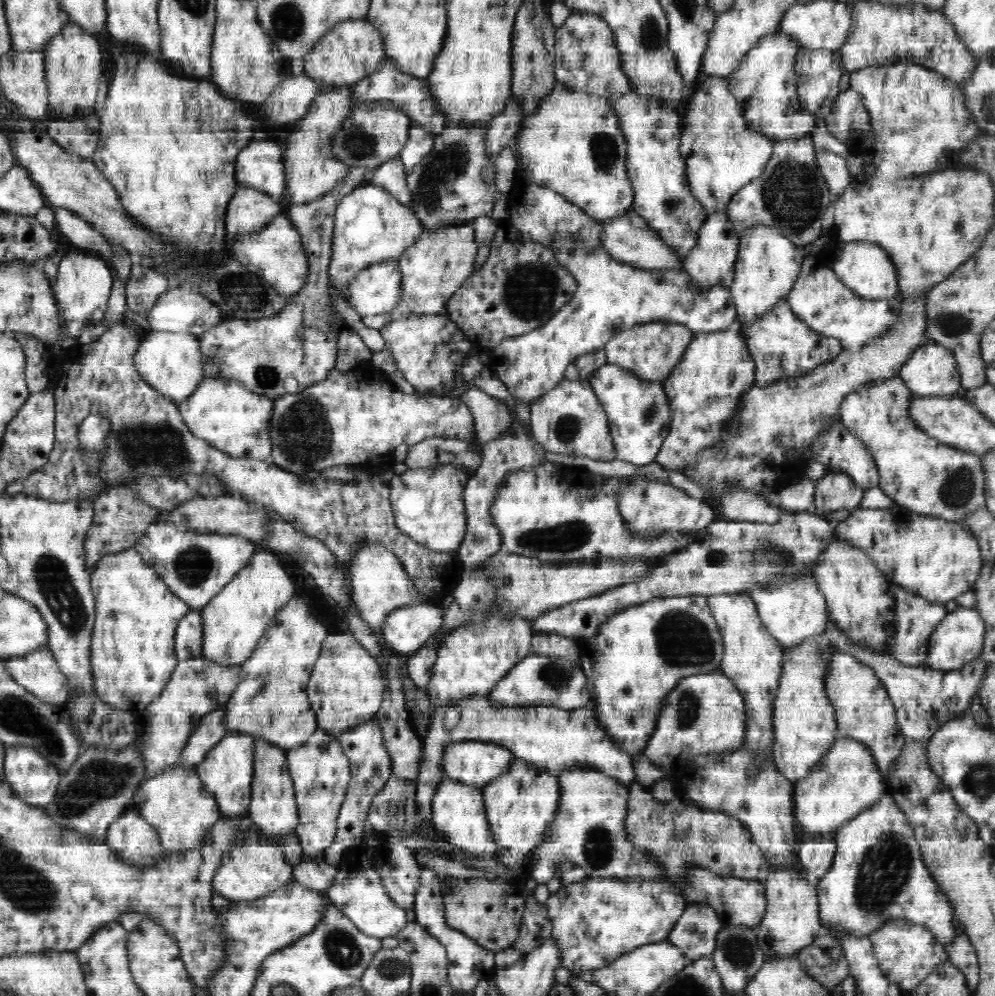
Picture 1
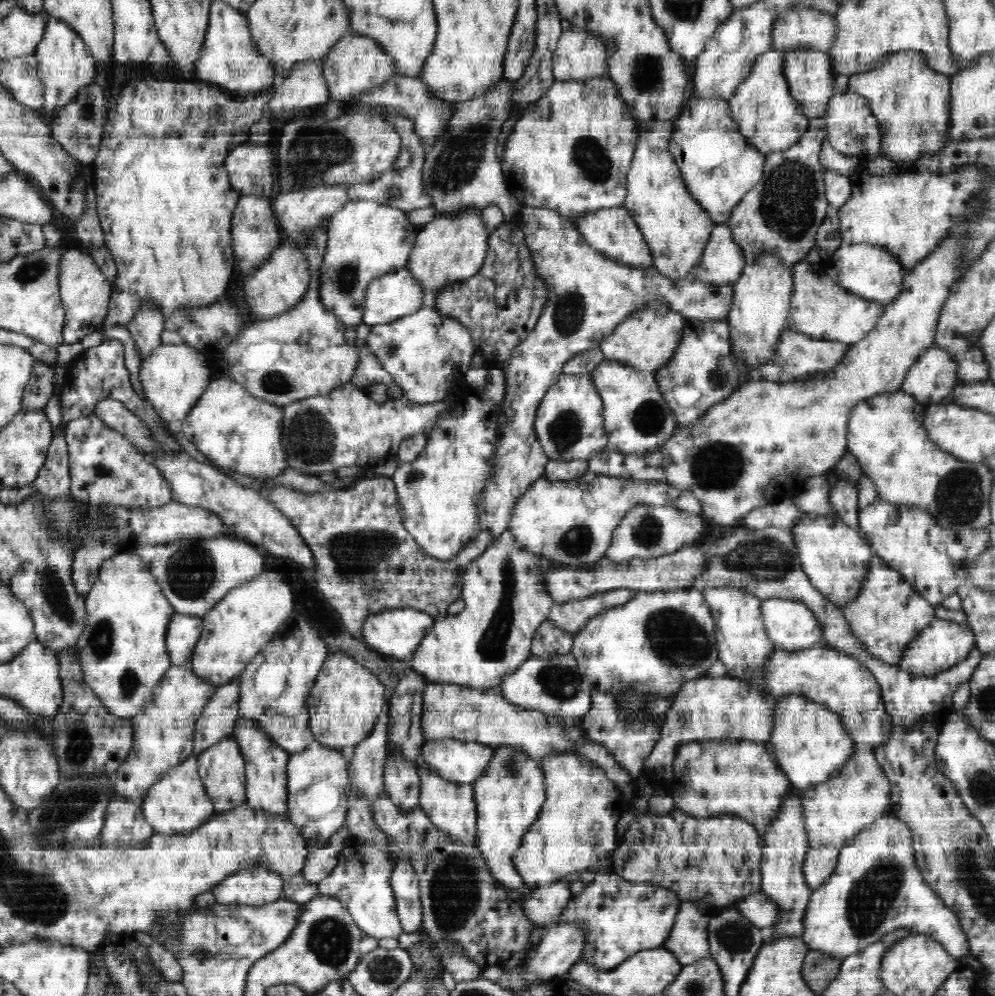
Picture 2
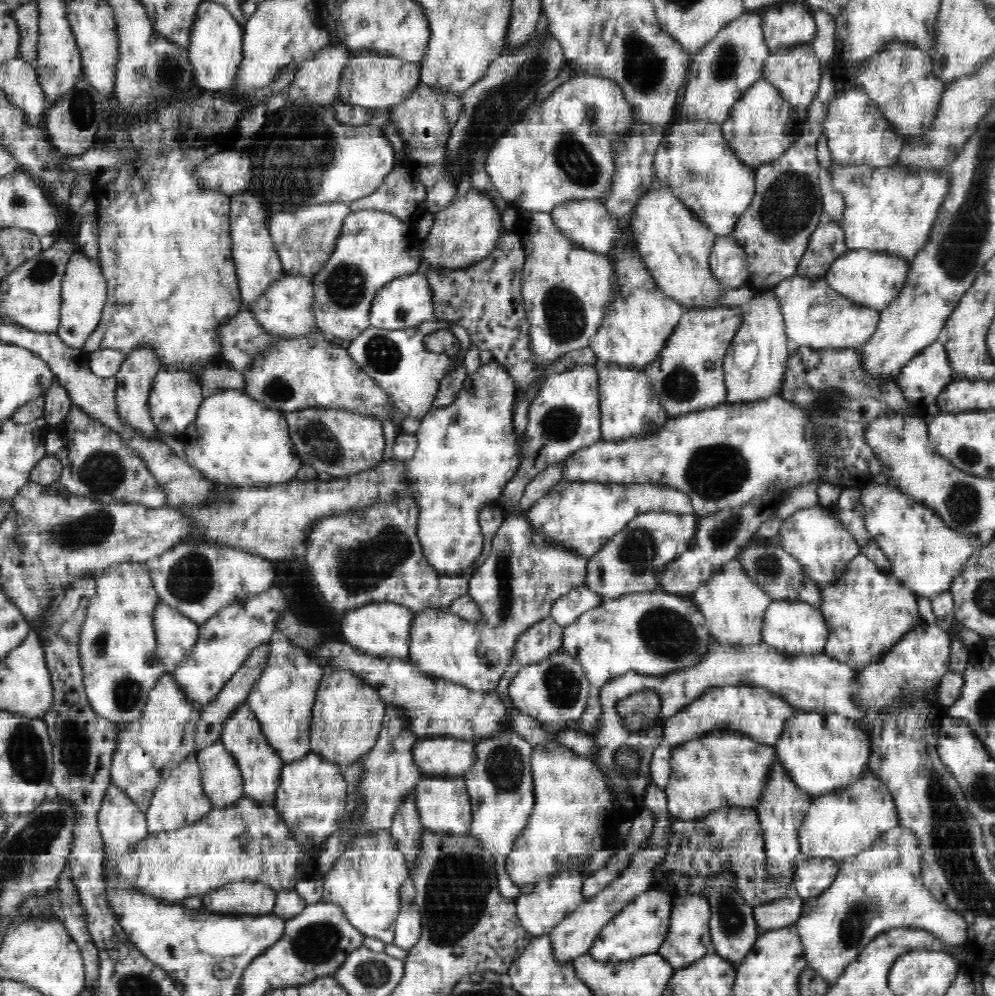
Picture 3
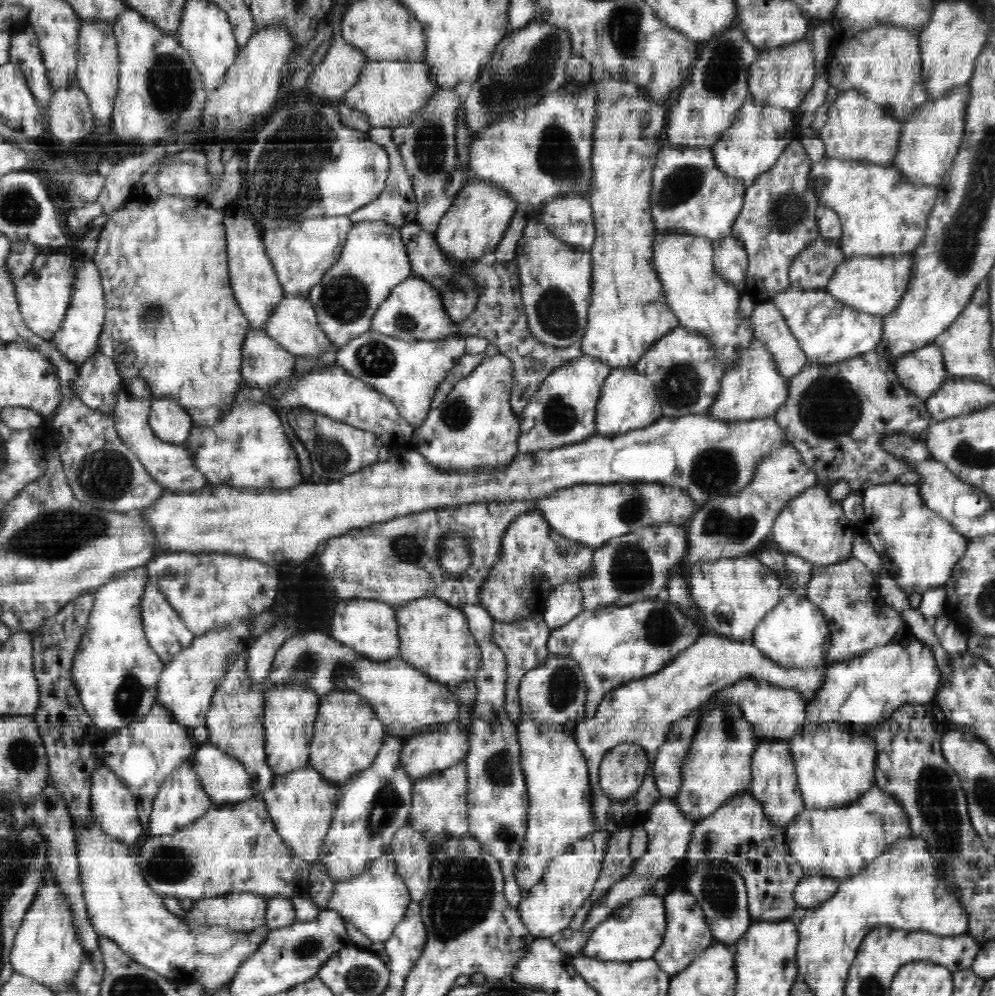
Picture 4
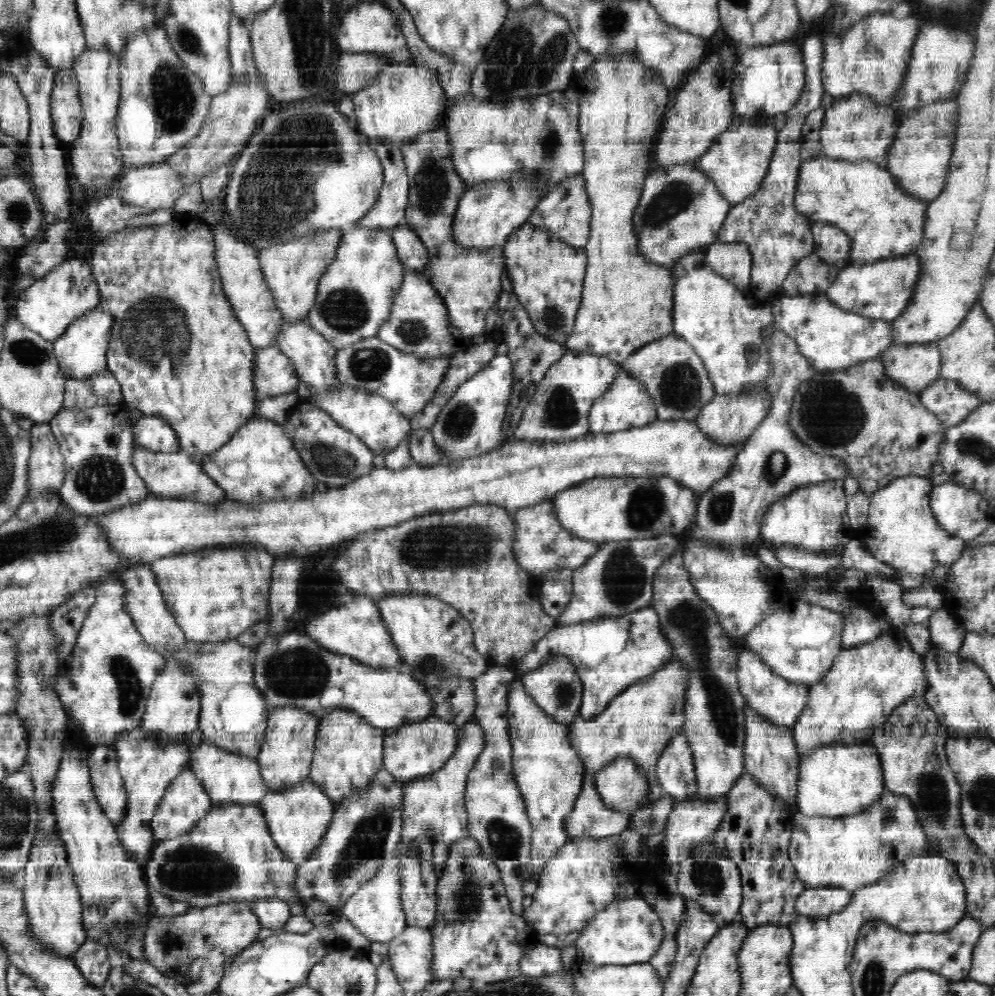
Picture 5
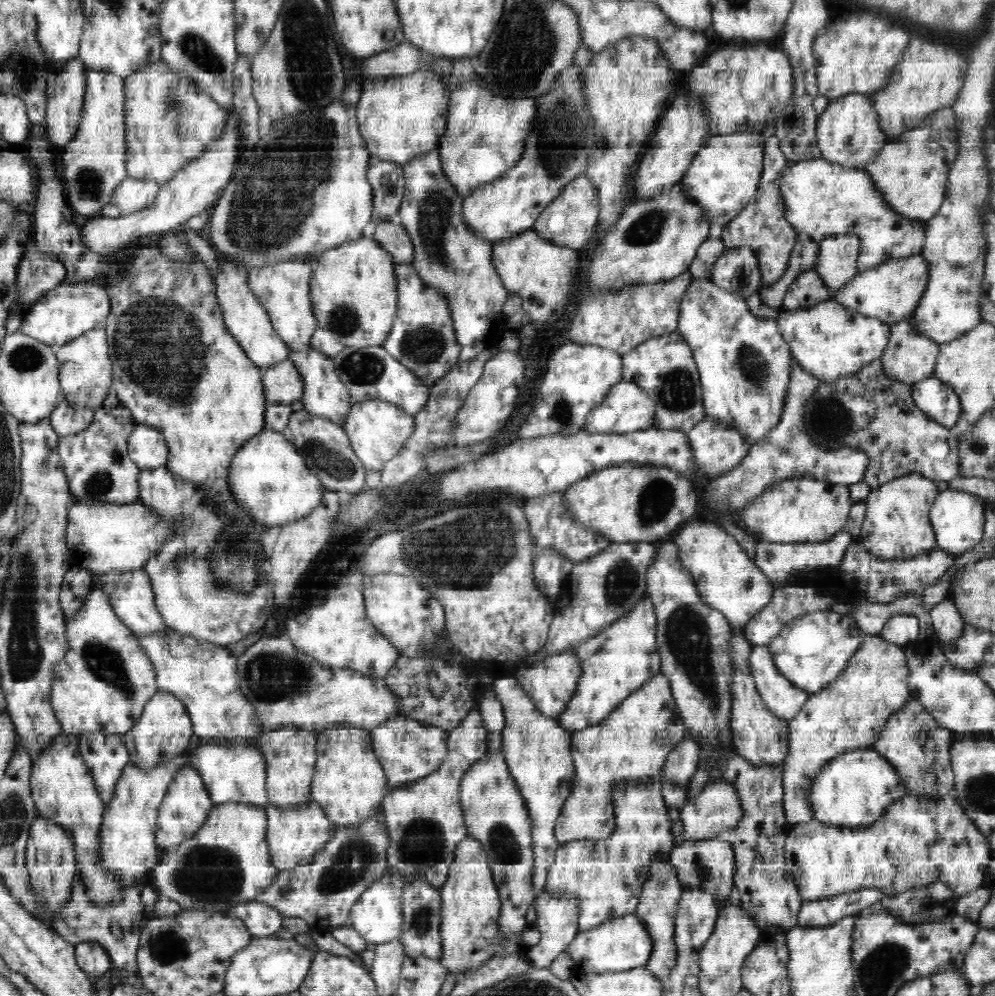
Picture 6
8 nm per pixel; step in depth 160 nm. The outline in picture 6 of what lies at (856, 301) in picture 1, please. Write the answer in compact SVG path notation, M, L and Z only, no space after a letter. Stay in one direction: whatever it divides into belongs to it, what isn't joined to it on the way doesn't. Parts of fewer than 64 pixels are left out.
M832 299L796 311L781 309L777 326L790 347L793 360L818 378L819 383L841 380L872 360L880 359L891 335L888 324L860 315L857 311L849 311Z

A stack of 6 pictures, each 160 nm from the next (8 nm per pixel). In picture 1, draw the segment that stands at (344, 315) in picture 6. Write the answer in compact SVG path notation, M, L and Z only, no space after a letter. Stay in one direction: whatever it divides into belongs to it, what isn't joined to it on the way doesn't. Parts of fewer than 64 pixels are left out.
M367 181L340 200L335 210L332 258L329 282L340 298L347 300L346 290L358 272L386 260L399 261L415 240L424 232L420 219L407 205L400 204L381 186Z

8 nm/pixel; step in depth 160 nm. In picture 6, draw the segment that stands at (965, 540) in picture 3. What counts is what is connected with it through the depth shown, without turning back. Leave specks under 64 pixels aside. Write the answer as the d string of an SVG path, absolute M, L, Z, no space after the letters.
M916 473L894 478L873 489L865 498L866 518L857 539L864 548L882 559L911 559L936 549L929 510L939 495L936 482Z

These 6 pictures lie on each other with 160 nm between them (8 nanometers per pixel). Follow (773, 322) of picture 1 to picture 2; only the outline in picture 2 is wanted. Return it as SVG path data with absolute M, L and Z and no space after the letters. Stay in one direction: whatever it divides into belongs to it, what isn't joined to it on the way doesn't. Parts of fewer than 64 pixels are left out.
M786 328L780 340L776 342L776 348L773 349L768 364L762 364L758 368L757 377L774 383L808 380L808 376L816 377L823 372L828 372L828 368L834 368L836 364L840 364L850 347L851 345L840 341L816 340L815 337L796 333L796 330Z

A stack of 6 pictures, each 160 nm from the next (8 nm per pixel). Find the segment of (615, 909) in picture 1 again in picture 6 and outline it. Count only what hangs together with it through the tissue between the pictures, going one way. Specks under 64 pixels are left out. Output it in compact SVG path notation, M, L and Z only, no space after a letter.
M634 912L606 920L586 932L579 931L574 940L566 947L573 960L574 969L581 972L622 972L645 966L652 954L652 941L646 924Z

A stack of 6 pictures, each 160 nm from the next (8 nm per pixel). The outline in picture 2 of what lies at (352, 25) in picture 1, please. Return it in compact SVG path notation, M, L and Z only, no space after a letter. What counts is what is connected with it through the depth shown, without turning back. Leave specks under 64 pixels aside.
M348 32L332 46L331 52L320 59L324 79L328 83L330 100L350 101L360 100L364 92L370 92L376 86L386 84L396 77L396 65L393 58L385 54L379 44L370 36L360 36L356 32Z

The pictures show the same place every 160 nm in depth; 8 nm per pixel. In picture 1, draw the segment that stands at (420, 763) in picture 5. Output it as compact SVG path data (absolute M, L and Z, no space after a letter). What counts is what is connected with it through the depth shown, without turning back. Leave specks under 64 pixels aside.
M472 741L448 747L442 768L448 779L482 788L506 774L515 760L516 757L504 746Z

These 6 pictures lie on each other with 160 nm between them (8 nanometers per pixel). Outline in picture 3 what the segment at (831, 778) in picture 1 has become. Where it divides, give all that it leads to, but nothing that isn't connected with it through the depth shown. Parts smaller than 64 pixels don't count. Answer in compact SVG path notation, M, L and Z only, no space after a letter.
M869 770L860 780L854 780L836 793L812 797L810 809L798 832L802 858L831 858L841 864L848 856L856 856L856 853L870 848L873 841L888 828L898 826L896 810L887 784Z

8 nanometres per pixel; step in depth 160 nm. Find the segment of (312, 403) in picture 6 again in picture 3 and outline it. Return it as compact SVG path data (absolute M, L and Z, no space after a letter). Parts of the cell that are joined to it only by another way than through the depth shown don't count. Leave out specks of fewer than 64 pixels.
M283 271L262 296L253 301L251 313L255 320L269 333L275 336L308 336L317 328L312 304L314 288L312 279L300 273Z

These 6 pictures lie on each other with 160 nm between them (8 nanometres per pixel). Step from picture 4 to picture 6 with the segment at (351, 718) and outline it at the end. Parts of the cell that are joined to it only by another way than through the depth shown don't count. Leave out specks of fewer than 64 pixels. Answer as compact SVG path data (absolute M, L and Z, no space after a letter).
M330 724L328 729L317 734L317 740L311 801L324 809L336 827L356 828L364 820L376 816L387 796L387 777L379 758L372 751L372 734L348 724Z

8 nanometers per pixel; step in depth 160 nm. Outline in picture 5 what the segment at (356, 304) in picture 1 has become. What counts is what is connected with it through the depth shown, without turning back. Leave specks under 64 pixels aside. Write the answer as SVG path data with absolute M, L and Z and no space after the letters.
M406 270L402 285L393 300L392 311L389 314L388 321L381 326L377 337L394 348L398 348L402 352L415 353L416 356L436 357L450 356L453 357L456 353L462 351L460 345L464 341L460 329L450 323L448 310L444 304L442 297L430 285L430 282L423 276L422 272Z

